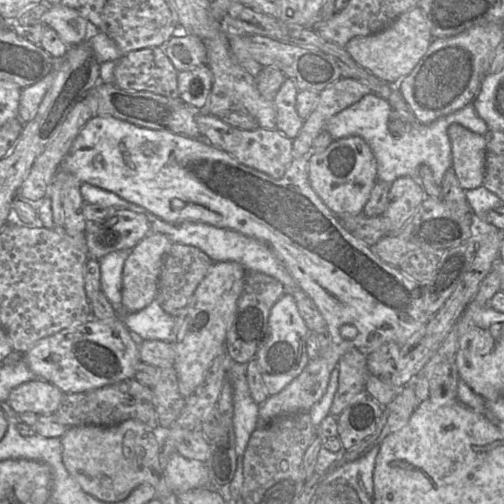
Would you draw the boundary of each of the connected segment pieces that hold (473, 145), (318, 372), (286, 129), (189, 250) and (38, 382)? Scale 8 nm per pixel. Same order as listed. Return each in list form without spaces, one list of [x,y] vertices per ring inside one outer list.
[[[453,123],[448,128],[451,142],[452,168],[464,190],[482,185],[485,174],[486,141],[464,126]]]
[[[93,116],[87,124],[81,129],[75,141],[73,142],[69,152],[63,160],[60,170],[67,171],[72,174],[81,184],[91,184],[106,191],[118,195],[123,200],[135,204],[145,209],[146,214],[154,215],[165,222],[179,224],[184,222],[205,223],[219,228],[226,228],[247,237],[254,238],[266,244],[278,257],[287,271],[293,277],[298,287],[302,289],[313,301],[326,322],[326,328],[330,335],[330,348],[320,357],[309,360],[308,364],[302,372],[293,379],[279,393],[268,396],[267,399],[260,404],[258,415],[258,427],[265,427],[271,421],[278,417],[308,412],[310,408],[317,403],[325,394],[332,371],[338,365],[341,356],[351,347],[359,349],[364,355],[369,355],[379,348],[383,343],[396,342],[403,346],[417,331],[419,331],[427,322],[426,313],[423,311],[423,300],[421,296],[420,284],[407,277],[398,267],[391,266],[382,261],[372,249],[358,240],[351,232],[347,231],[340,219],[329,210],[322,202],[318,195],[312,189],[308,179],[308,156],[294,158],[293,162],[287,168],[284,175],[279,178],[273,178],[265,173],[247,167],[228,153],[220,148],[214,147],[204,139],[193,139],[181,135],[173,134],[168,131],[151,130],[135,126],[131,123],[109,117],[109,116]]]
[[[286,78],[273,99],[276,109],[276,129],[291,140],[296,138],[304,123],[295,107],[297,93],[298,89],[294,82]]]
[[[173,243],[163,259],[155,300],[172,317],[178,317],[188,305],[193,293],[214,262],[200,249]]]
[[[38,378],[12,389],[6,401],[17,414],[34,412],[48,415],[57,412],[63,396],[64,393],[57,386]]]

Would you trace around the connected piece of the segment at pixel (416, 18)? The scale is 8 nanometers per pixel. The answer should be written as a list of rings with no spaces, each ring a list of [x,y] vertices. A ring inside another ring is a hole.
[[[419,6],[401,14],[386,29],[367,36],[352,38],[345,46],[351,57],[374,76],[391,85],[397,85],[424,56],[431,41],[430,24]]]

